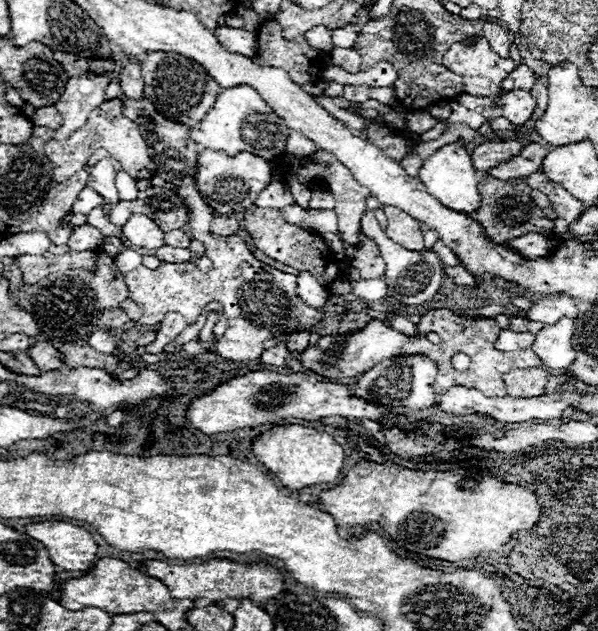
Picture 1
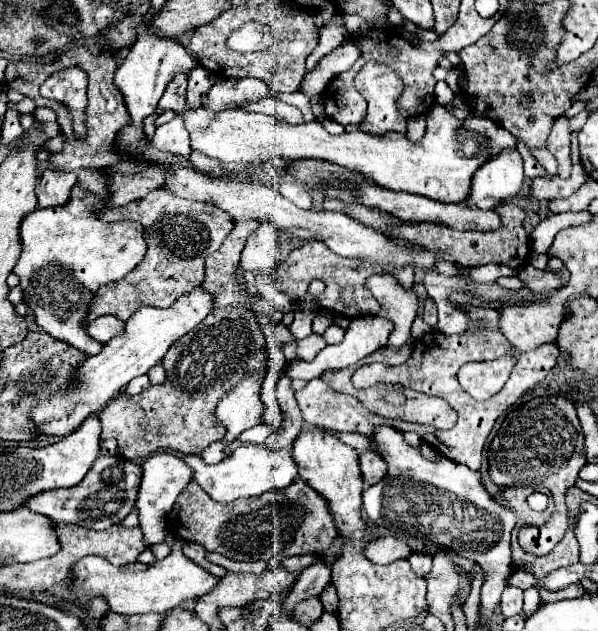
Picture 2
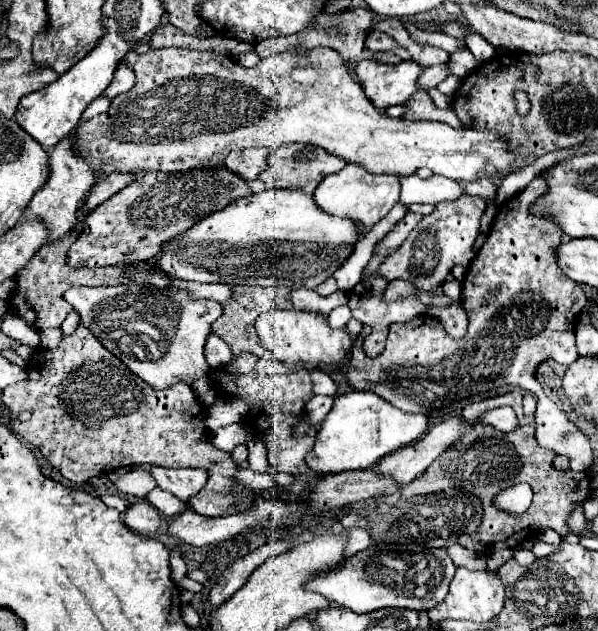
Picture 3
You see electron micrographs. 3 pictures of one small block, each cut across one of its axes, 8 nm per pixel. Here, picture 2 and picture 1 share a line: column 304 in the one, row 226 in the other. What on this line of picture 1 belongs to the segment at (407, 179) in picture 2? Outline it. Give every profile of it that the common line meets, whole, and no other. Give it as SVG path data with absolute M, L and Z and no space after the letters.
M134 214L124 226L122 226L122 236L130 240L134 246L156 250L164 246L164 232L158 228L158 224L144 216L144 214Z

